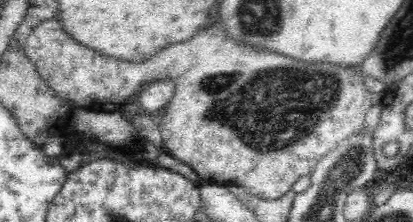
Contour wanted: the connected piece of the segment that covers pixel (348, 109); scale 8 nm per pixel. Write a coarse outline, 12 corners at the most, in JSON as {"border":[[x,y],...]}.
{"border":[[55,18],[24,55],[59,97],[118,112],[176,92],[166,150],[205,183],[282,197],[376,100],[330,63],[200,31],[144,63]]}

